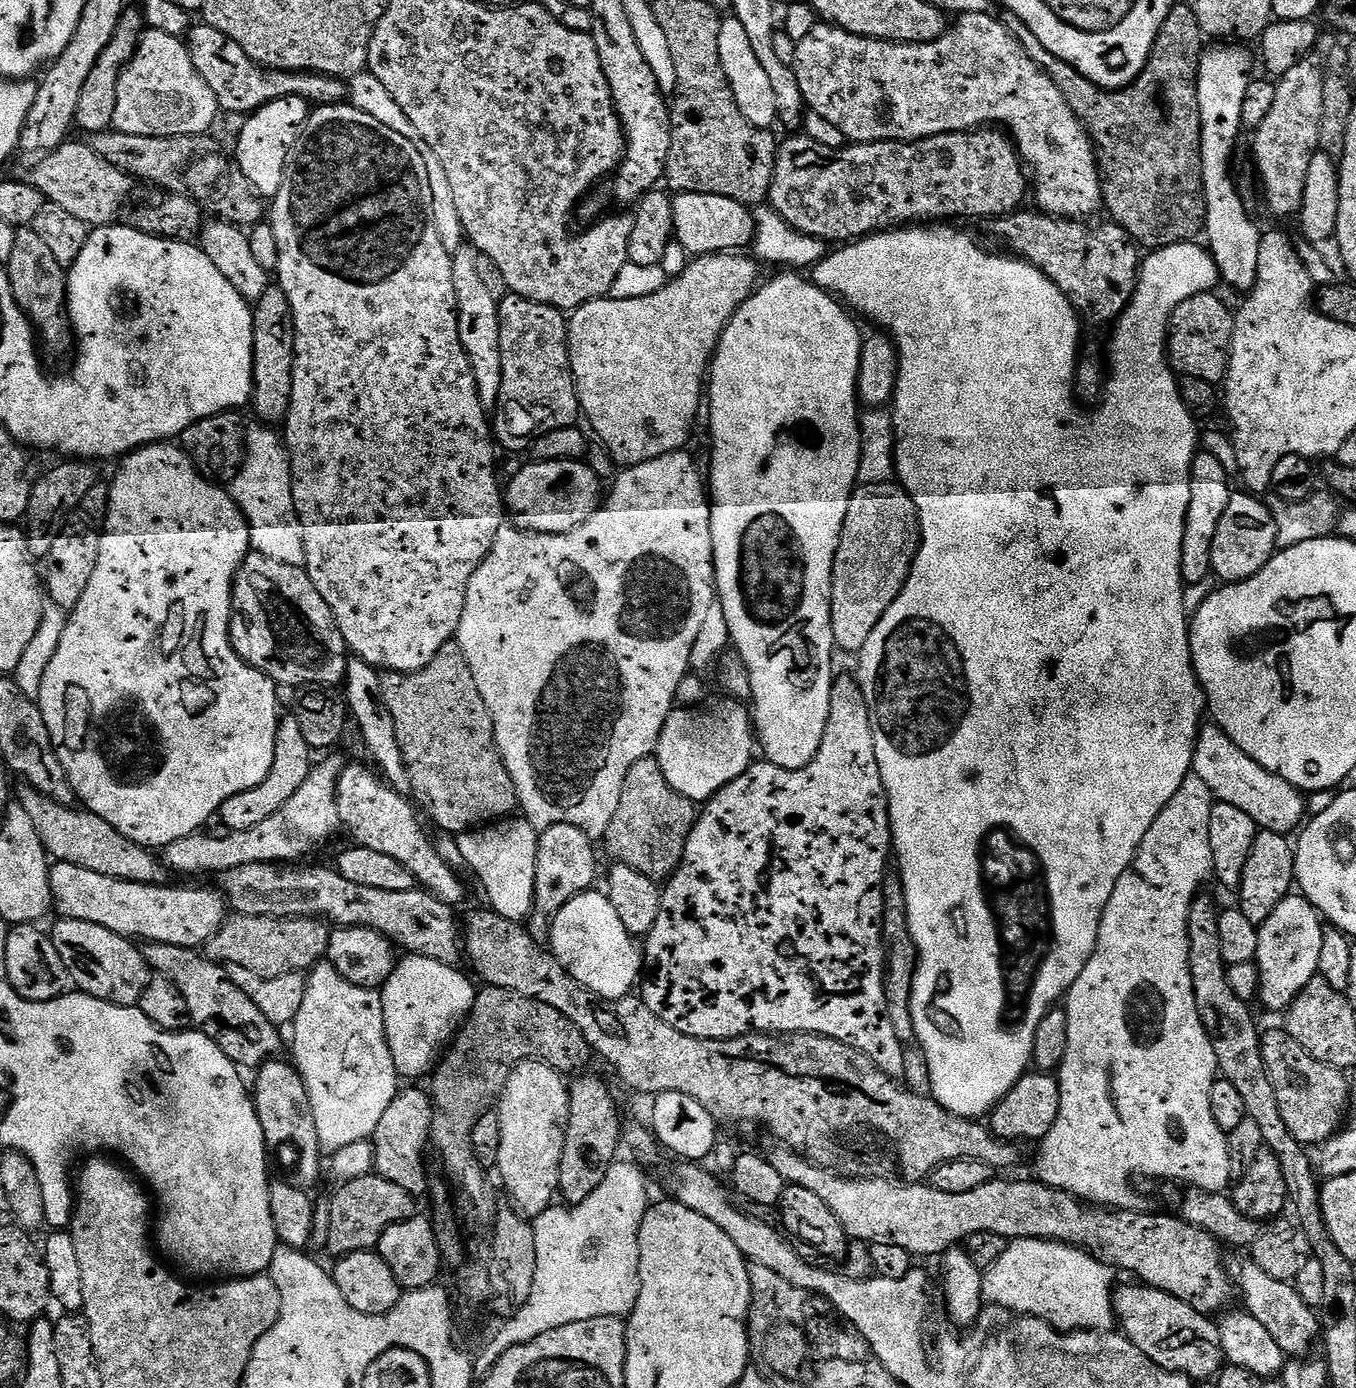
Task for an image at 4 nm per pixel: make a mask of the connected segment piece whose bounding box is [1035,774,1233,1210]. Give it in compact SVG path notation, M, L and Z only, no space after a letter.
M1190 774L1178 786L1174 798L1166 802L1162 814L1154 818L1154 826L1150 826L1146 838L1142 838L1142 846L1138 846L1134 862L1118 878L1118 886L1114 886L1114 894L1110 902L1106 902L1106 910L1102 914L1102 922L1098 926L1098 942L1086 970L1078 974L1078 982L1068 991L1066 1011L1068 1013L1068 1045L1066 1058L1060 1063L1058 1079L1060 1081L1060 1109L1058 1118L1043 1140L1039 1141L1040 1153L1036 1156L1036 1172L1040 1183L1068 1192L1093 1206L1103 1206L1113 1210L1132 1210L1137 1207L1136 1192L1128 1188L1128 1180L1135 1176L1153 1176L1164 1182L1179 1182L1184 1186L1201 1188L1207 1192L1224 1192L1233 1179L1230 1170L1230 1154L1228 1153L1228 1137L1219 1128L1211 1114L1211 1088L1217 1082L1218 1069L1214 1046L1206 1034L1200 1021L1198 1006L1194 1002L1194 982L1190 978L1190 962L1188 961L1188 919L1190 906L1201 895L1207 880L1213 879L1212 851L1210 850L1210 814L1214 797L1210 786L1202 782L1195 774Z

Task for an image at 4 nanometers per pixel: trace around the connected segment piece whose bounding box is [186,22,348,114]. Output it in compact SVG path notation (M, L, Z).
M200 22L189 28L186 43L194 70L198 70L198 74L202 74L202 82L214 90L214 98L225 113L251 114L278 98L291 96L307 100L312 106L342 104L348 100L348 85L337 76L323 76L317 72L277 72L262 68L252 61L246 50L242 50L242 46L238 46L238 42L234 42L234 38L226 38L222 30L214 30L214 26L209 24Z

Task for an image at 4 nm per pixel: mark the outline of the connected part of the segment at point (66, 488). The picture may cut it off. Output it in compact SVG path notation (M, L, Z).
M72 458L62 462L64 463L56 465L40 480L38 478L32 486L30 506L27 507L26 514L26 535L29 552L36 560L43 560L48 556L54 538L68 518L66 516L79 509L82 498L86 498L87 491L100 480L95 469L97 467L91 461Z

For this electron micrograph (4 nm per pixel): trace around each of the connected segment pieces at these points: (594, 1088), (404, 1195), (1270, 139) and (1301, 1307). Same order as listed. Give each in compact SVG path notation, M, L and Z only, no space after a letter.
M577 1075L568 1090L568 1124L564 1127L562 1162L558 1170L558 1196L568 1206L586 1202L602 1186L608 1168L617 1163L616 1151L622 1148L620 1112L607 1082L600 1076L584 1075Z
M375 1174L354 1178L354 1182L346 1182L335 1190L336 1197L330 1200L330 1234L326 1248L336 1252L337 1257L375 1249L386 1229L417 1211L417 1201L409 1192Z
M1309 58L1298 62L1294 70L1279 77L1276 84L1274 110L1266 116L1260 128L1255 129L1256 141L1252 152L1256 155L1256 168L1260 171L1260 180L1264 183L1264 196L1268 199L1268 208L1276 216L1295 217L1302 206L1302 194L1306 190L1306 170L1310 170L1310 158L1314 158L1320 148L1320 131L1322 130L1322 98L1325 71L1315 59Z
M1236 1254L1227 1261L1228 1274L1236 1285L1239 1295L1244 1295L1246 1311L1249 1316L1258 1318L1266 1330L1270 1330L1274 1342L1282 1346L1285 1357L1304 1358L1312 1347L1317 1347L1322 1336L1322 1325L1317 1309L1306 1303L1302 1294L1298 1294L1295 1283L1278 1282L1278 1278L1270 1278L1270 1274L1262 1271L1262 1266L1253 1262L1251 1255Z

